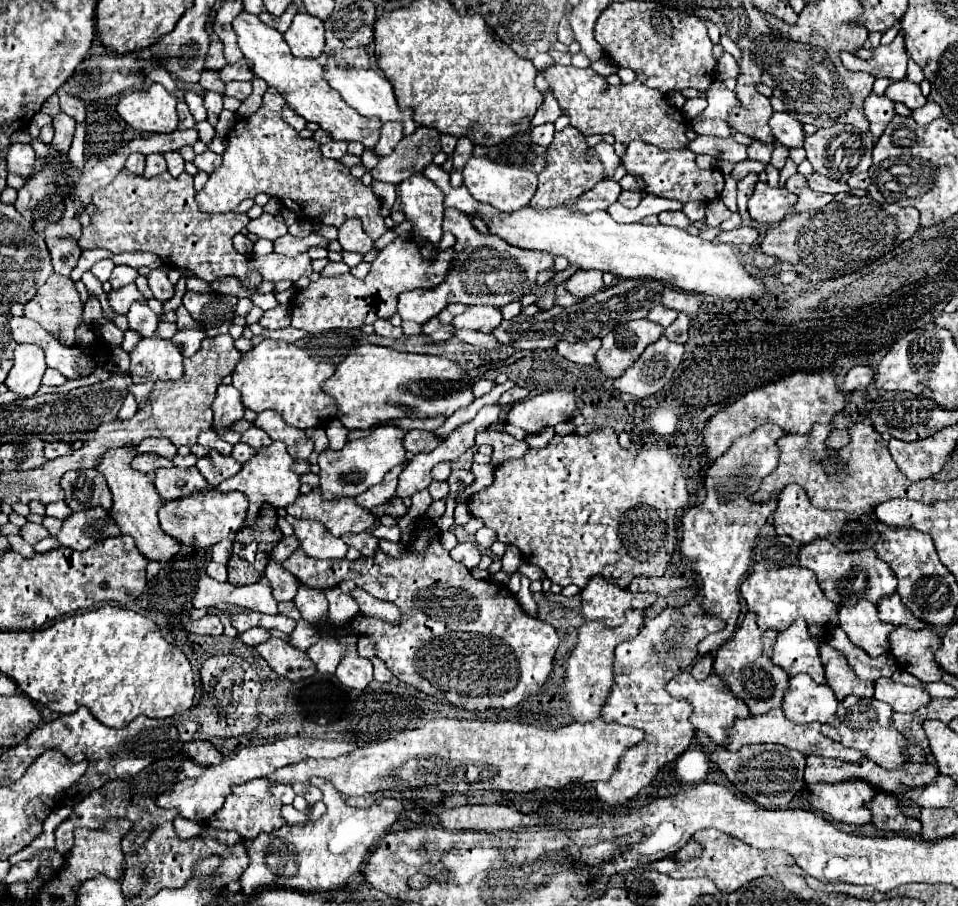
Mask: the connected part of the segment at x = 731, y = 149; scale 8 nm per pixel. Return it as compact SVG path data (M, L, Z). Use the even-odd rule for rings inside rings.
M695 137L687 145L693 153L709 153L717 161L737 163L747 159L747 147L733 141L733 137L719 139L719 137Z

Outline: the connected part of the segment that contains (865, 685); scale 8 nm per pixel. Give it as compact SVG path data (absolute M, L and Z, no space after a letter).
M821 643L819 653L821 653L821 663L825 667L827 685L835 691L835 697L839 701L843 701L847 695L857 695L857 697L867 697L867 699L873 697L873 683L861 681L859 677L855 677L843 653L837 653L837 649L833 649L827 643Z

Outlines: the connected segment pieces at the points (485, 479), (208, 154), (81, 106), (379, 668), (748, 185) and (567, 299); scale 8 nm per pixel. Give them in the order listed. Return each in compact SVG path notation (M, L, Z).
M473 463L471 471L473 471L473 475L475 475L475 481L471 483L471 487L459 491L459 493L457 493L457 499L461 499L461 497L467 499L467 497L471 497L475 491L481 491L481 489L489 487L489 485L493 483L493 469L495 469L495 467L493 467L491 463L487 463L487 465Z
M209 149L193 159L195 167L197 167L199 171L205 171L205 173L213 173L213 171L217 169L217 165L221 165L221 161L223 161L221 155L217 155L217 153L209 151Z
M59 89L57 95L61 99L61 111L65 111L67 115L71 115L77 123L85 121L85 103L79 97L67 93L65 89Z
M373 657L371 659L371 663L373 663L373 667L375 667L375 679L377 681L381 681L381 683L385 683L385 681L389 681L393 675L391 675L391 671L387 669L387 665L383 663L383 661L379 661L378 657Z
M751 173L751 175L743 177L737 185L737 207L739 207L741 217L747 217L747 201L749 201L749 195L753 193L757 181L759 181L759 177L755 173Z
M568 279L557 286L555 306L569 307L581 301L580 298L573 296L566 290L566 283Z

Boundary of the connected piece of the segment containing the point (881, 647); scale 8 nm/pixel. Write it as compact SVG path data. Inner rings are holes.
M863 599L857 605L841 607L839 627L849 635L849 639L857 647L865 649L871 657L889 653L889 633L895 627L879 621L877 605Z

